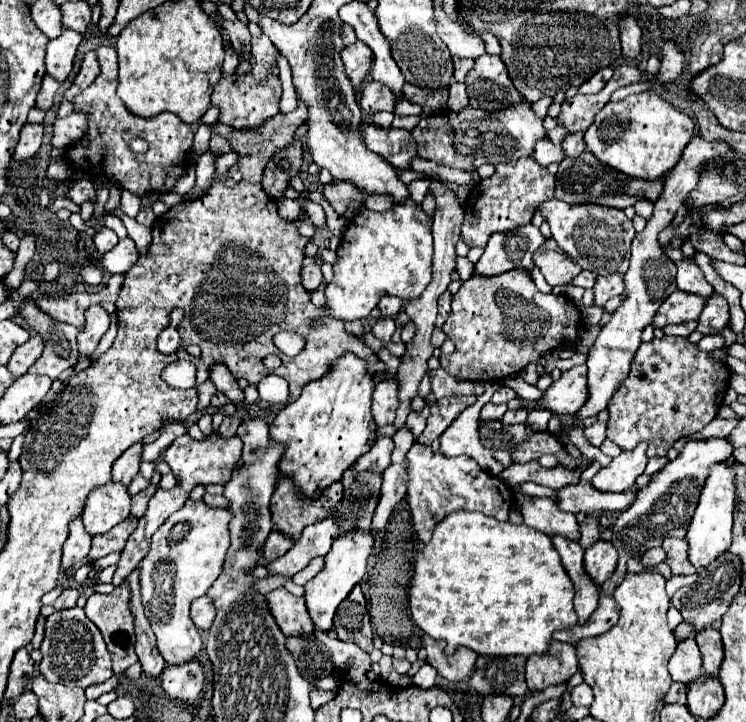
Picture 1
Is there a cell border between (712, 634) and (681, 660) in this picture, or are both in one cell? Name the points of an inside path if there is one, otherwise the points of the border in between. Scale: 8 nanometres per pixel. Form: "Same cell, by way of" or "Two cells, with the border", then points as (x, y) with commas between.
Two cells, with the border (695, 636), (696, 643), (698, 644), (698, 647), (700, 648), (700, 653), (702, 654), (705, 676)

